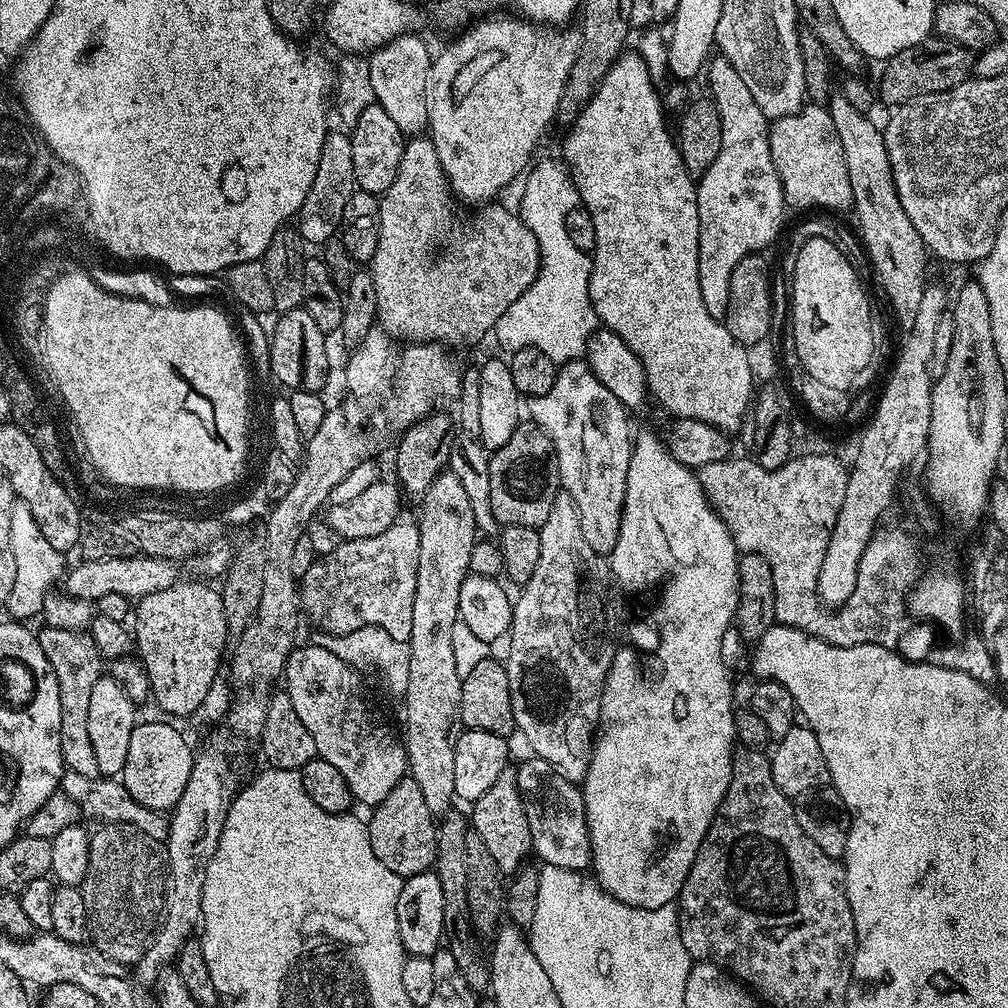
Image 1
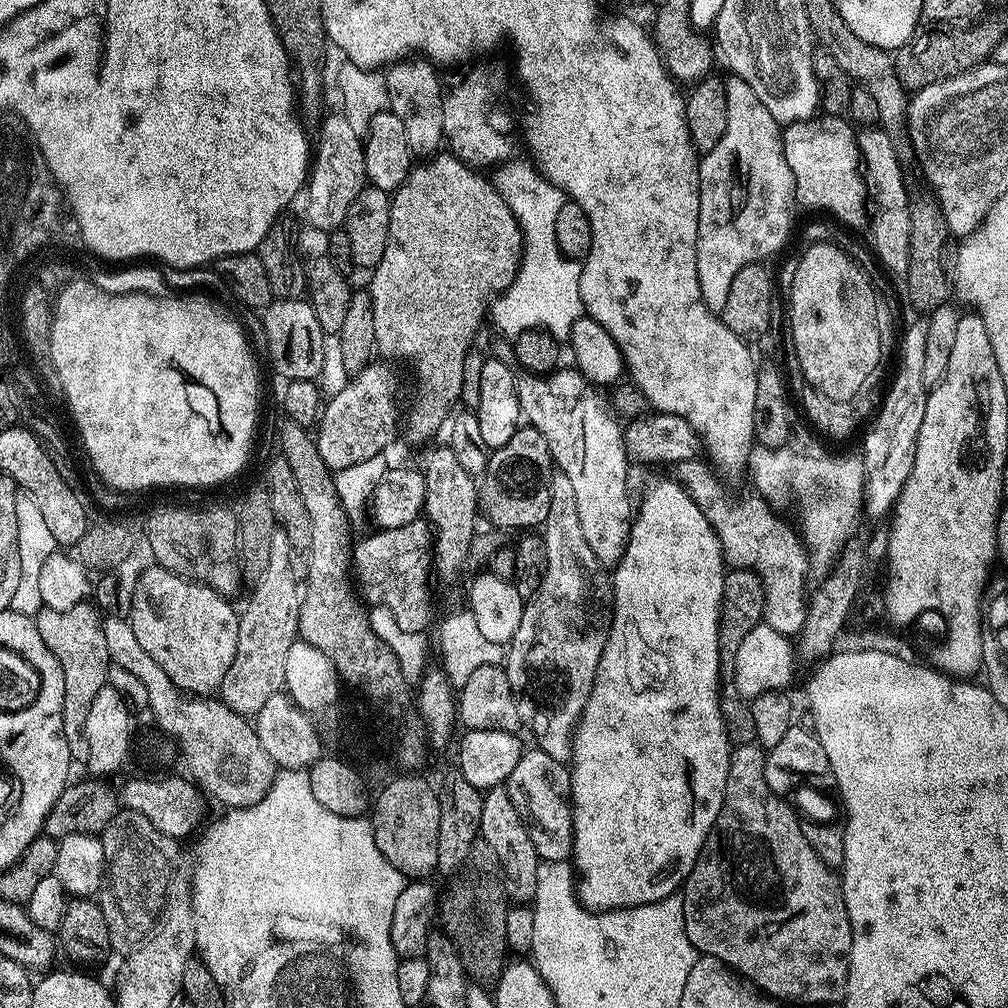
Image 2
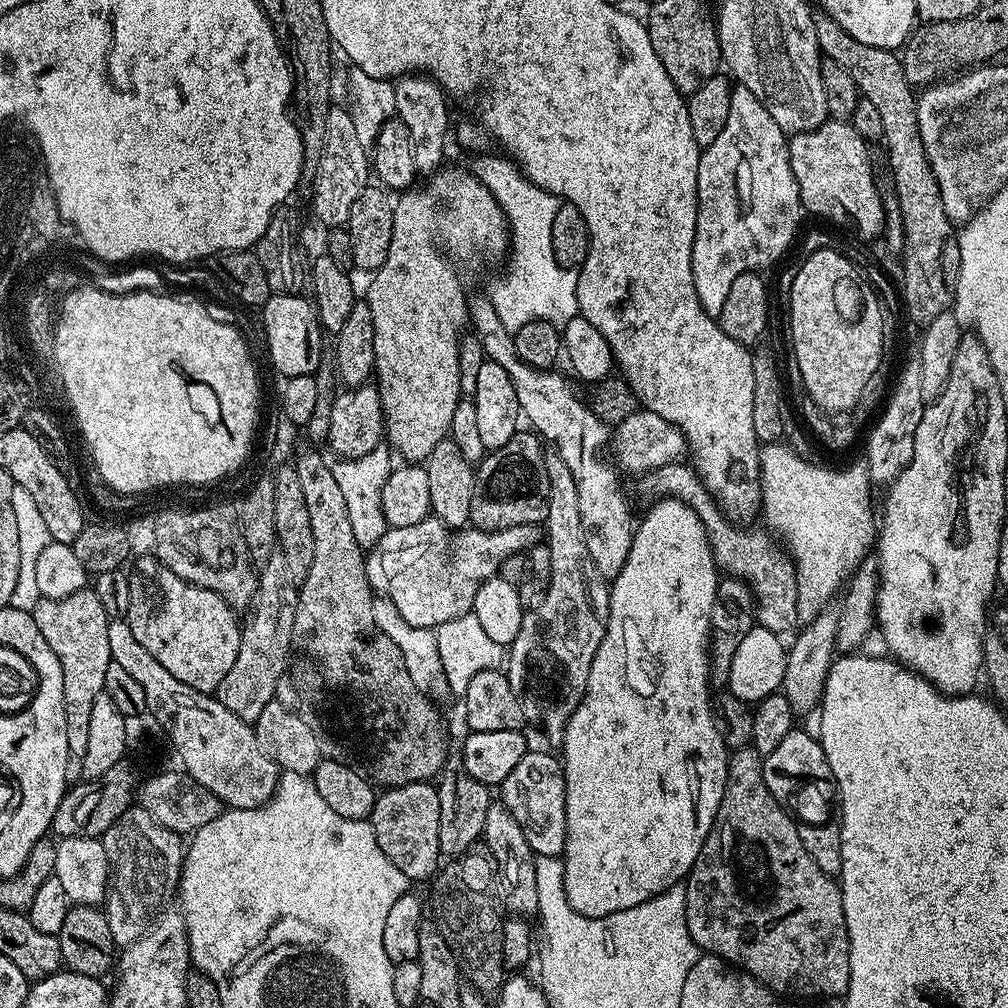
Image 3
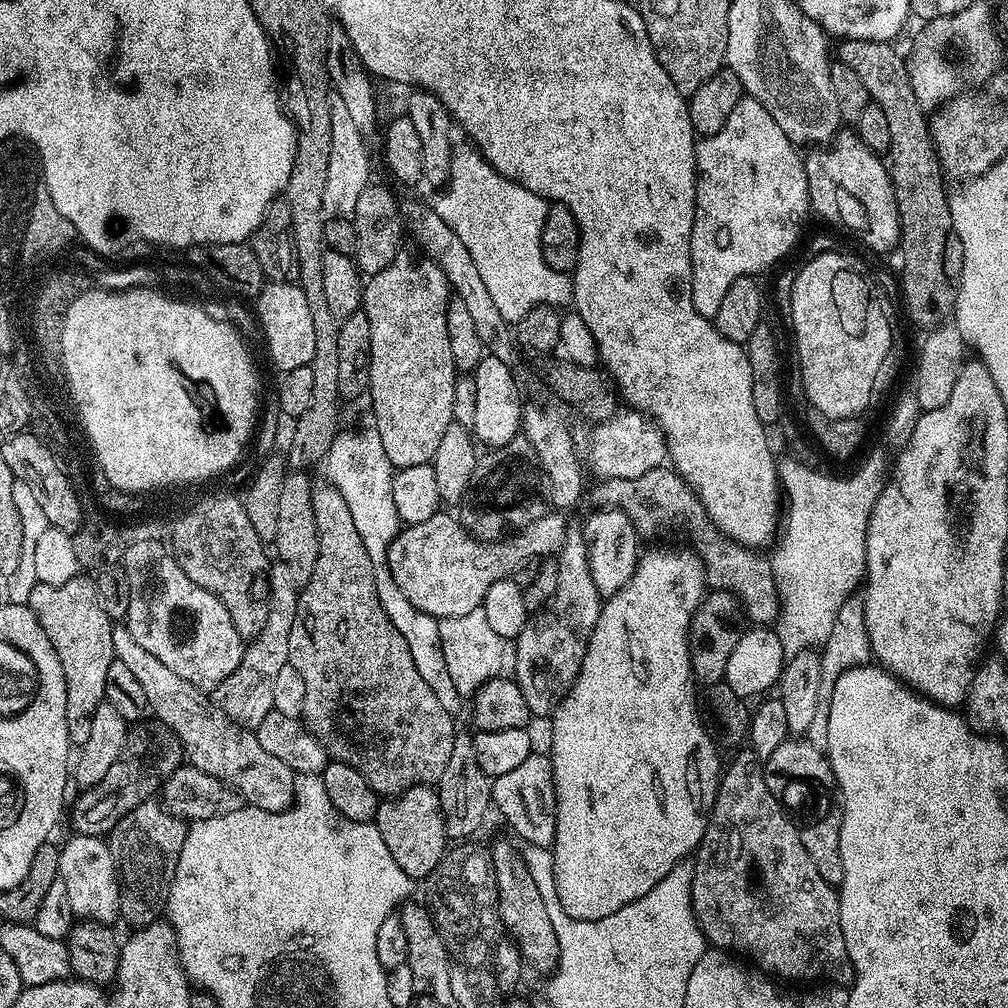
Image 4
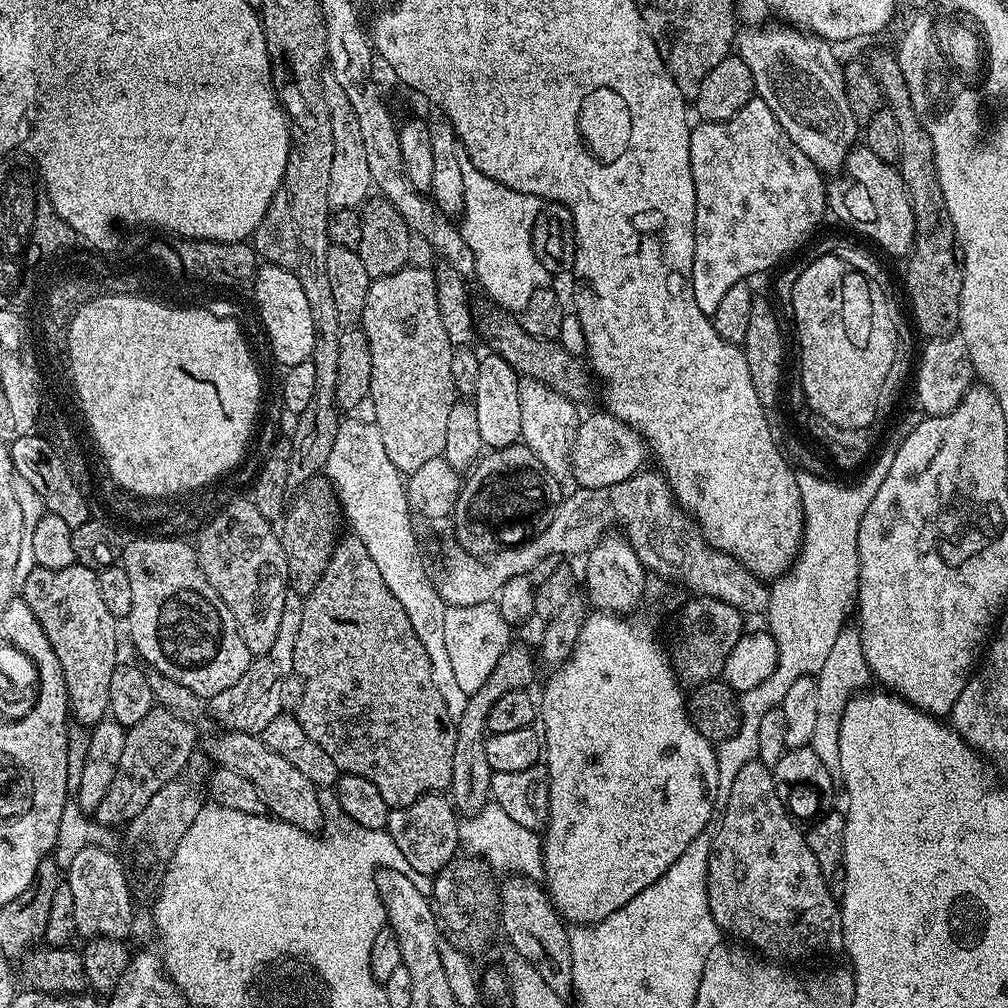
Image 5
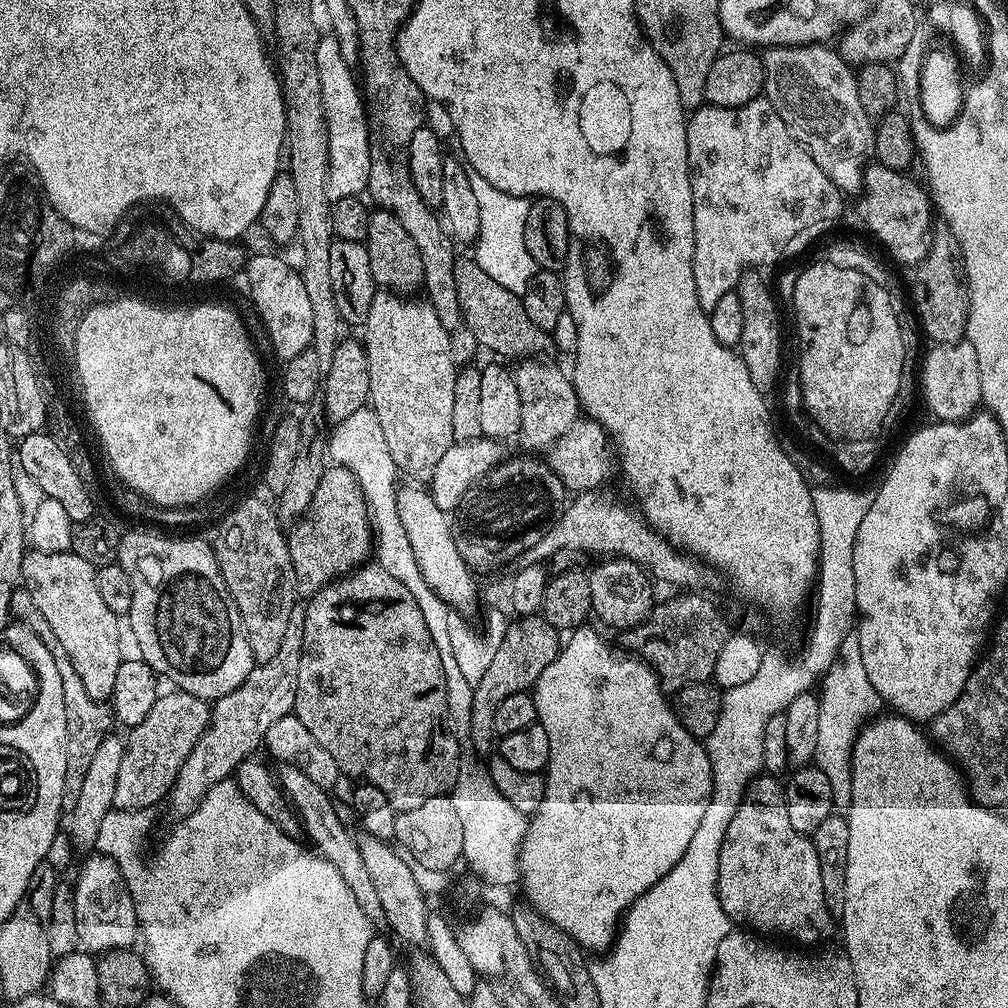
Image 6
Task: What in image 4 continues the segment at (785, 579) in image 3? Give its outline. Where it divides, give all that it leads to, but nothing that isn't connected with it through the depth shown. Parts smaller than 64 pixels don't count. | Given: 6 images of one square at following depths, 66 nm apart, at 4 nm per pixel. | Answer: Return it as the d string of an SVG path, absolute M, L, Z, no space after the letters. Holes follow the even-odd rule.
M671 466L646 470L639 478L614 478L600 480L592 492L596 506L616 508L630 518L641 537L652 536L667 524L685 524L693 552L702 562L707 587L736 595L739 607L756 626L772 626L780 614L780 595L772 577L772 566L755 548L747 548L719 532L714 522L704 513L702 502L692 495L690 486Z

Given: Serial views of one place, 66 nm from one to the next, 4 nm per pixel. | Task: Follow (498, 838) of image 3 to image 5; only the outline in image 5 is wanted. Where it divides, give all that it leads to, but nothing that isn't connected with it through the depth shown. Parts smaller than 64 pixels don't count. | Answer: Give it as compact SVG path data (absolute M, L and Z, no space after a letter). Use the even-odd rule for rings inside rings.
M509 874L505 880L499 881L500 890L500 922L499 927L502 932L508 935L511 951L516 952L526 962L530 962L530 966L534 966L538 970L538 974L542 974L542 978L546 978L546 982L555 992L563 993L564 987L567 989L572 982L572 959L570 958L570 938L568 937L569 929L566 927L565 921L552 904L552 898L548 895L543 887L540 888L535 879L531 876L522 876L519 874Z

